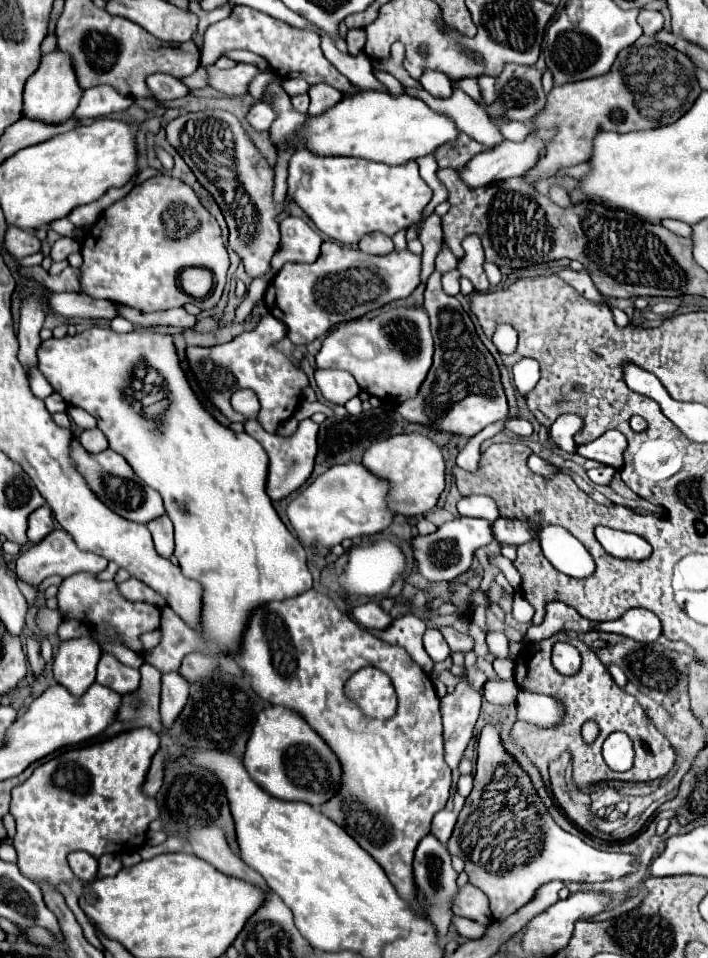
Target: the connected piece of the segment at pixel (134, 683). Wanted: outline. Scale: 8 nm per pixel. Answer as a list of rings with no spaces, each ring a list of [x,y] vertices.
[[[101,654],[97,664],[97,682],[117,694],[127,694],[139,686],[139,670],[121,664],[113,654]]]

